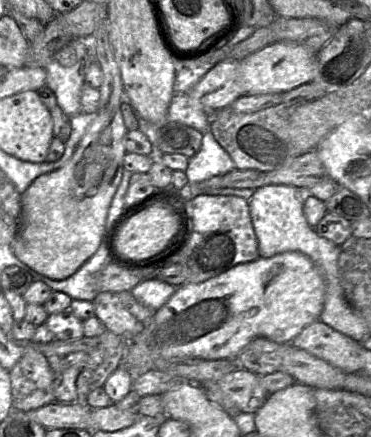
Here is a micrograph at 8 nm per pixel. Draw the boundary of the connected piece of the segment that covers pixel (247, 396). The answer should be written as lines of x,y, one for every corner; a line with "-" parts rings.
239,368
218,381
224,395
241,412
255,413
265,403
269,393
263,386
262,376

